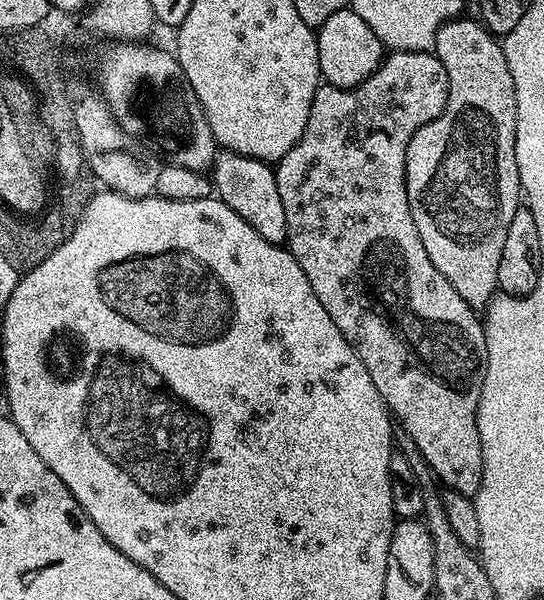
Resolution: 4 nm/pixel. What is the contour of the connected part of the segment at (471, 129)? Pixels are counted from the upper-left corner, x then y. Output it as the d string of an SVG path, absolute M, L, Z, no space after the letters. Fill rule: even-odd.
M461 16L451 18L442 28L438 28L438 36L434 53L438 60L446 68L446 80L448 81L448 99L446 108L430 124L418 128L406 148L406 196L410 200L410 216L414 216L414 224L418 227L418 236L422 239L422 245L426 247L426 256L430 256L430 264L450 280L454 292L466 300L473 308L487 307L492 300L492 295L497 293L498 264L502 261L502 248L506 245L506 232L510 228L510 220L514 220L514 212L521 209L522 191L520 177L518 176L518 164L516 163L516 89L514 88L514 76L510 72L510 64L506 64L506 56L501 39L493 34L483 22L475 17Z

